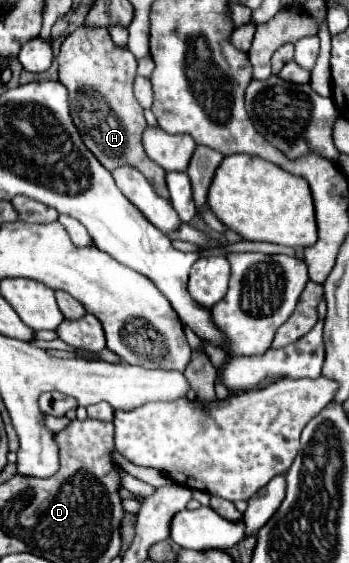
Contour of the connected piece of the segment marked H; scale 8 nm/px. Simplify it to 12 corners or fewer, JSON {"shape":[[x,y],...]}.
{"shape":[[105,28],[57,56],[73,124],[107,168],[129,164],[167,198],[141,144],[137,60]]}

